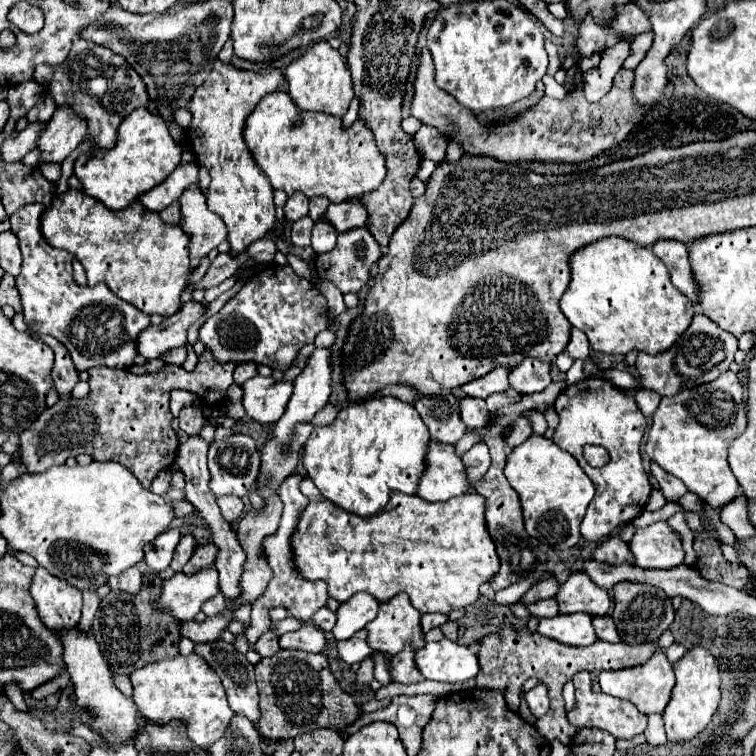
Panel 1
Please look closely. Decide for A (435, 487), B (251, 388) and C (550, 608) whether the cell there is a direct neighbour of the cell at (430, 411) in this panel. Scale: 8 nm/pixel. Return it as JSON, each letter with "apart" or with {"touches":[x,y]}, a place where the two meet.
{"A":{"touches":[442,442]},"B":"apart","C":"apart"}

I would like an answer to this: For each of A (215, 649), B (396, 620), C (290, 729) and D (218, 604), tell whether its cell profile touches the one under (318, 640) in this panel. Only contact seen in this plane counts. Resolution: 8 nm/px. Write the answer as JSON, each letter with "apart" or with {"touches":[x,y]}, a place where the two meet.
{"A":"apart","B":"apart","C":{"touches":[301,649]},"D":"apart"}

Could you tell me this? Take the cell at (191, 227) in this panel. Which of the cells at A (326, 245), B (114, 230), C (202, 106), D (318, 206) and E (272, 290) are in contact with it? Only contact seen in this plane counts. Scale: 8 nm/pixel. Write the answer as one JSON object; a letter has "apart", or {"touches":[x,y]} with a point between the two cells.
{"A":"apart","B":{"touches":[189,244]},"C":{"touches":[217,215]},"D":"apart","E":"apart"}

